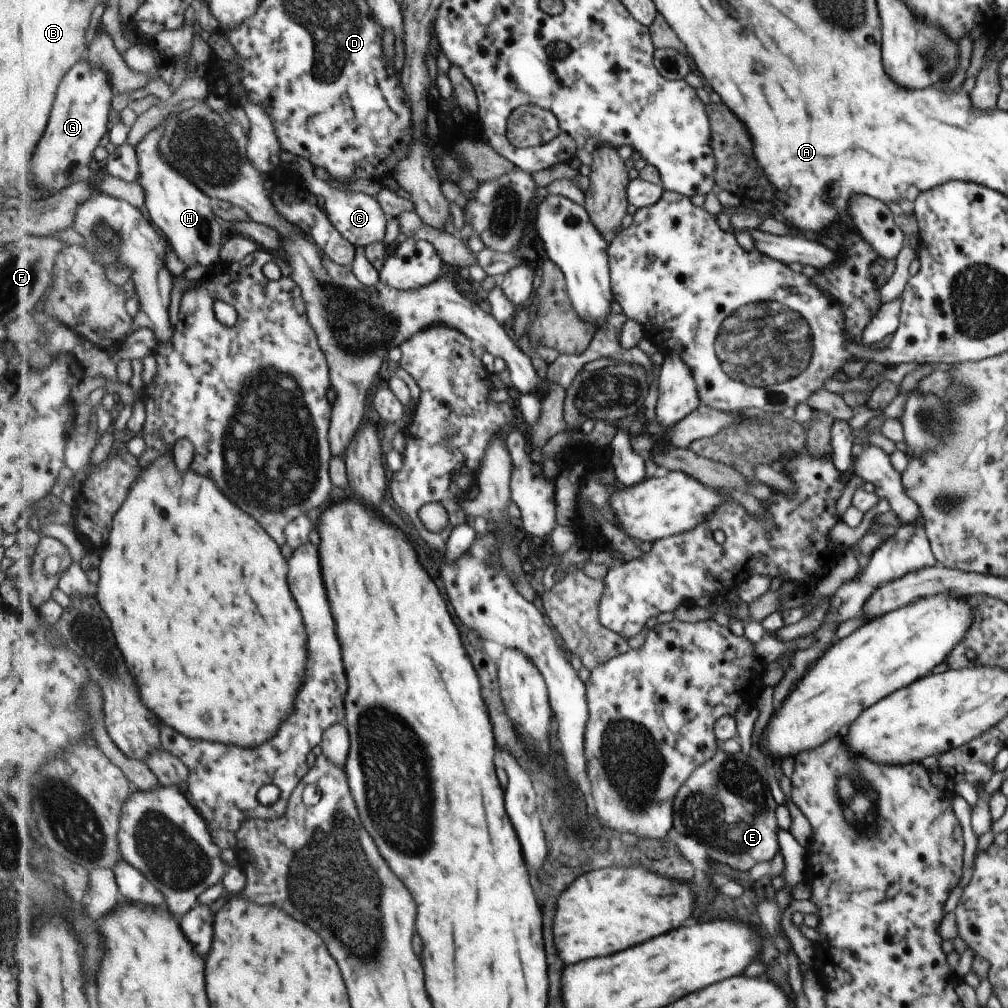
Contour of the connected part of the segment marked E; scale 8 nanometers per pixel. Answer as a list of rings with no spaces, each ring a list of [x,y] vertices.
[[[717,748],[709,760],[700,764],[683,783],[674,802],[675,828],[683,836],[695,836],[709,850],[715,850],[717,862],[745,873],[757,862],[771,860],[777,854],[777,804],[769,792],[763,759],[753,759],[738,751],[726,754]]]

